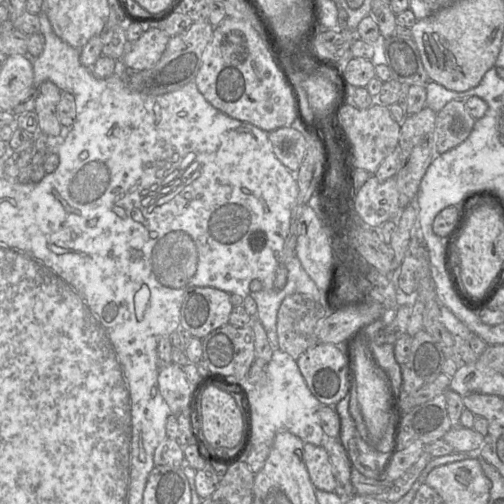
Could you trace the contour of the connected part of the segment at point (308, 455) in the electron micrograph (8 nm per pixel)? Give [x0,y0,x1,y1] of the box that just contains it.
[302,443,336,492]

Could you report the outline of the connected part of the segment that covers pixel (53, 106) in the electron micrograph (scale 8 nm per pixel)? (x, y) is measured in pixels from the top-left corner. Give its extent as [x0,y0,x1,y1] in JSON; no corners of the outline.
[35,80,65,139]

